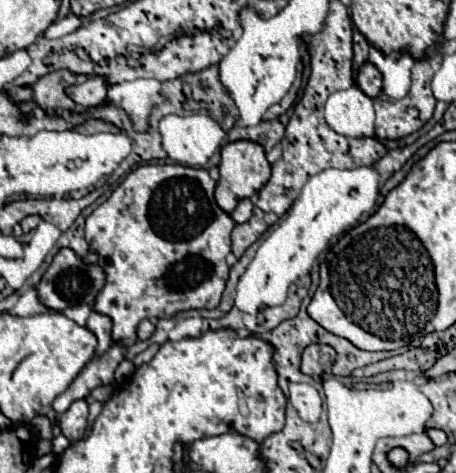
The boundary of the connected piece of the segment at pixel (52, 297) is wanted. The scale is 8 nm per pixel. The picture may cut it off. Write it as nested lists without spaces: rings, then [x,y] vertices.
[[[61,248],[57,252],[57,256],[53,258],[51,266],[47,268],[47,272],[41,276],[37,292],[39,292],[41,302],[47,308],[51,308],[55,312],[61,312],[69,306],[75,306],[75,302],[77,304],[87,302],[89,306],[93,306],[93,300],[97,298],[97,292],[101,292],[103,286],[105,286],[105,272],[99,268],[99,264],[85,264],[83,258],[75,256],[75,252],[71,248]]]

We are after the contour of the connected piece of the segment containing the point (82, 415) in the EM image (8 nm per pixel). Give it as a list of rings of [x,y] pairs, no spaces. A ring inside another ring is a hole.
[[[75,400],[69,410],[61,416],[61,432],[67,436],[71,442],[77,442],[83,438],[87,430],[87,416],[89,416],[89,406],[87,400]]]

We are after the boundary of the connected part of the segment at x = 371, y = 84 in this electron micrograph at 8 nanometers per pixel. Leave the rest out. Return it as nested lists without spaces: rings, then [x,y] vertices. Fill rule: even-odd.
[[[365,62],[359,72],[357,72],[357,86],[371,98],[375,98],[381,92],[383,86],[383,78],[377,72],[377,68],[371,62]]]

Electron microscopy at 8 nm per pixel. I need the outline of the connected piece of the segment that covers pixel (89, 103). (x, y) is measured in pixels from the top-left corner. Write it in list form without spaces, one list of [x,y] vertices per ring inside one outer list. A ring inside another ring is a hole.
[[[93,76],[93,78],[87,78],[85,82],[69,86],[67,96],[85,108],[95,108],[105,102],[107,90],[109,90],[109,84],[105,76]]]

